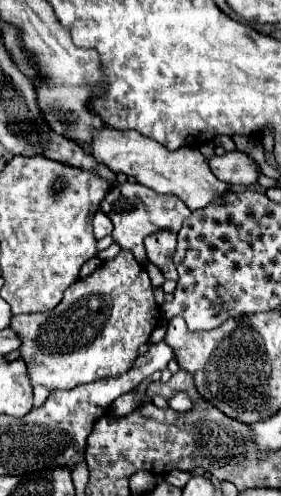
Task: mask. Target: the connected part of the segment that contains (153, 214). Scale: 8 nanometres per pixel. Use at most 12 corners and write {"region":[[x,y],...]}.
{"region":[[130,181],[110,189],[100,209],[114,241],[148,261],[144,237],[178,233],[190,209]]}

